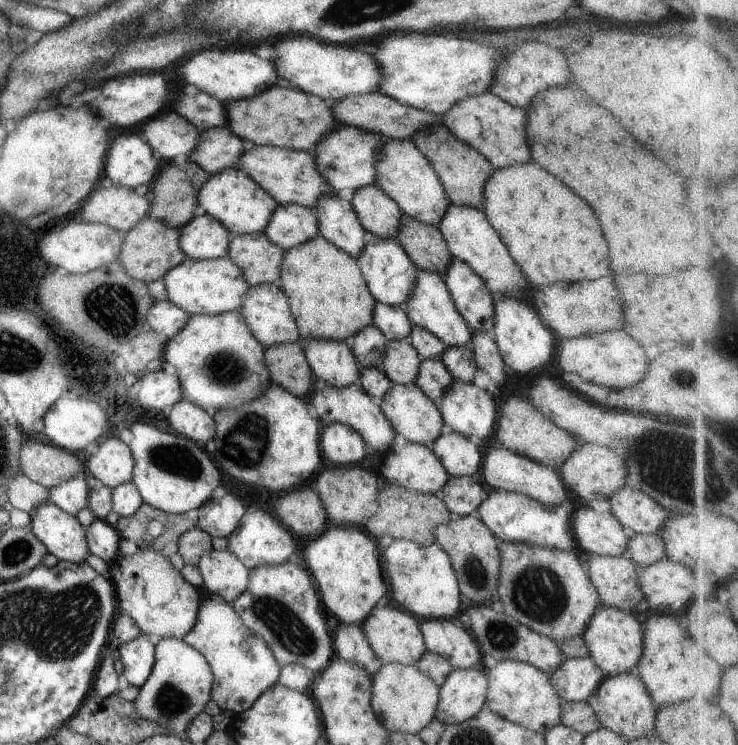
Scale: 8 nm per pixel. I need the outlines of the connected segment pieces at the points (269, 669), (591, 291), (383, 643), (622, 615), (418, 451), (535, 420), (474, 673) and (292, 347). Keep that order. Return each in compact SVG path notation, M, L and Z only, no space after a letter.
M218 596L200 604L196 624L183 640L208 661L214 675L210 698L224 712L238 714L252 708L261 693L278 682L281 666L268 645L244 624L231 603Z
M610 276L594 280L594 282L578 282L570 286L556 284L552 288L548 286L538 288L534 292L534 304L536 304L542 324L552 332L556 332L558 338L561 339L620 330L624 326L620 290L616 288Z
M389 600L372 608L369 618L361 624L364 636L370 644L370 648L376 653L380 664L402 663L403 665L415 665L424 652L427 651L424 639L419 627L420 620L408 611L395 606Z
M599 605L592 614L592 620L588 622L588 628L582 634L584 644L588 649L589 656L596 666L607 676L618 676L624 672L633 672L636 664L640 662L644 642L642 642L642 629L636 614L626 612L620 608Z
M397 435L392 442L392 448L386 452L384 462L381 466L381 479L383 482L398 483L402 488L424 492L424 494L440 493L450 475L446 472L444 465L434 456L430 446L416 444L410 440L405 441L402 435Z
M510 396L500 408L498 408L498 420L496 420L496 438L503 448L526 456L530 460L546 464L557 470L564 460L578 447L576 436L558 428L551 420L544 418L540 410L536 410L529 400L520 396Z
M456 668L440 686L436 718L445 725L460 724L485 708L488 679L481 668Z
M299 341L268 346L265 350L271 382L303 398L312 390L314 376Z

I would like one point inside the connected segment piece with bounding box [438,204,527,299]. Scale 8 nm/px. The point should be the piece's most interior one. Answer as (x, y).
(469, 236)

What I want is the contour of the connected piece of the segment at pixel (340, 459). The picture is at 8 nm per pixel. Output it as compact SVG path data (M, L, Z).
M346 424L325 426L320 436L320 446L324 458L338 466L358 465L368 456L362 436Z

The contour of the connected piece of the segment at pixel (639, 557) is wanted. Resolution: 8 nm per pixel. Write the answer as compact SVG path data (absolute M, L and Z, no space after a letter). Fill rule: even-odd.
M634 534L622 556L643 567L666 558L665 544L659 534Z

